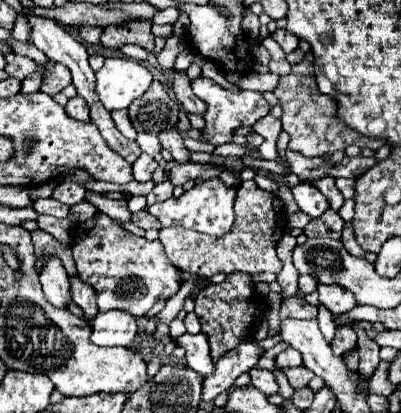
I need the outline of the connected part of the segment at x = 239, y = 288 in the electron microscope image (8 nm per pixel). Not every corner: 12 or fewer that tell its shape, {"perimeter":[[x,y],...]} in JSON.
{"perimeter":[[227,274],[195,296],[213,364],[263,320],[251,276]]}

